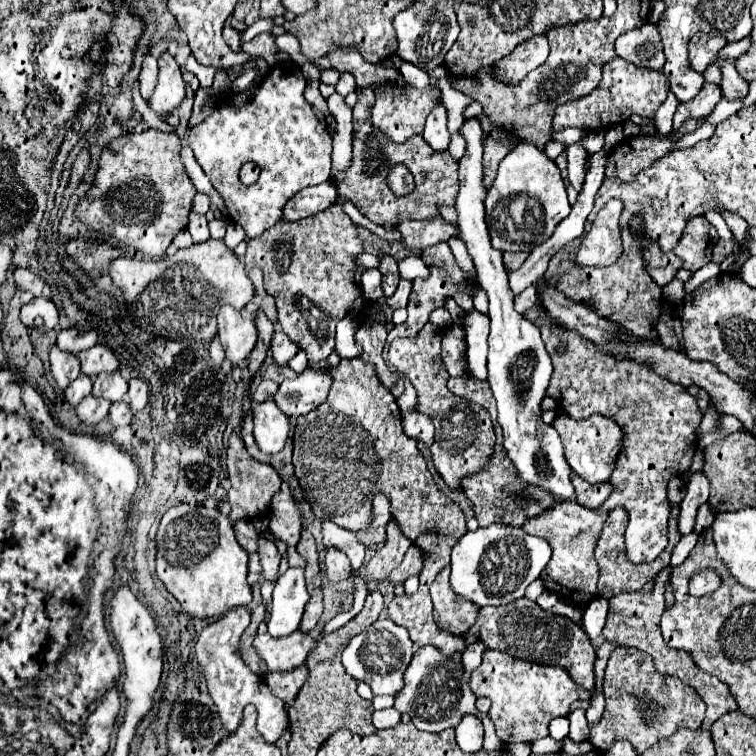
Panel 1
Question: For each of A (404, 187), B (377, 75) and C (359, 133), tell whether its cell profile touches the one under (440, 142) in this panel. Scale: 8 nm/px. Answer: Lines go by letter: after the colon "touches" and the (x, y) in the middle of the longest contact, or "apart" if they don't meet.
A: apart
B: touches (427, 116)
C: touches (431, 146)

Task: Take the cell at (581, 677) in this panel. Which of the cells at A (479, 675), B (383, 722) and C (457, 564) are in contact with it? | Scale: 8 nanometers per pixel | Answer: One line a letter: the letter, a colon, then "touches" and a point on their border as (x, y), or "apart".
A: touches (529, 660)
B: apart
C: touches (503, 604)

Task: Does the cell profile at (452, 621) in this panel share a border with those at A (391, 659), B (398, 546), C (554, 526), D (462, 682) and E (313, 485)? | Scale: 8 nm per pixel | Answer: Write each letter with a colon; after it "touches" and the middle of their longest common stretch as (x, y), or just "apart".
A: apart
B: apart
C: apart
D: apart
E: touches (432, 606)

